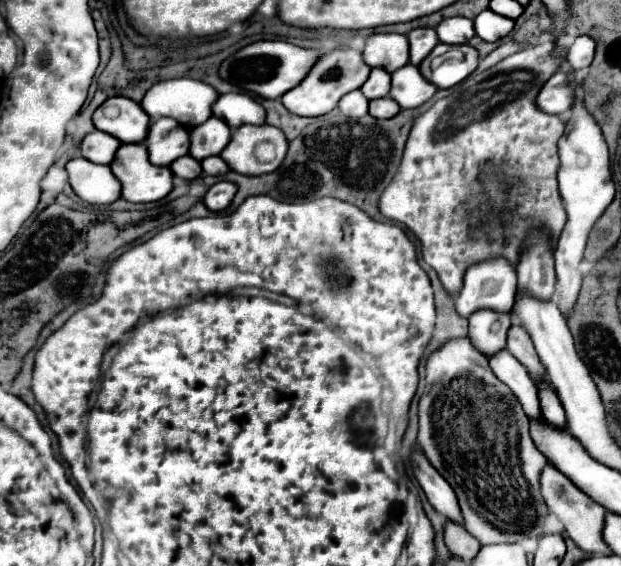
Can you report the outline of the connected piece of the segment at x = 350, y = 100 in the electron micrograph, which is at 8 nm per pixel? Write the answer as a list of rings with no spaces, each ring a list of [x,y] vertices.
[[[354,90],[342,96],[342,100],[338,102],[338,110],[350,118],[362,118],[368,114],[368,100],[360,90]]]

